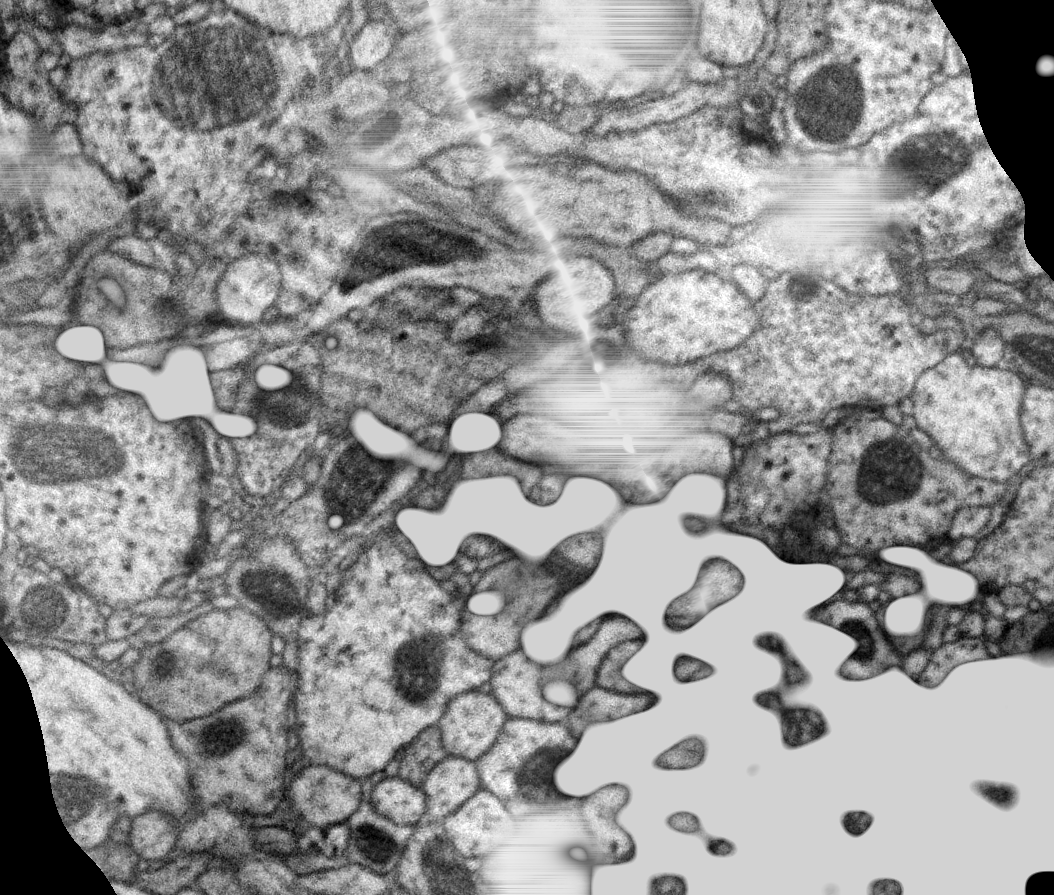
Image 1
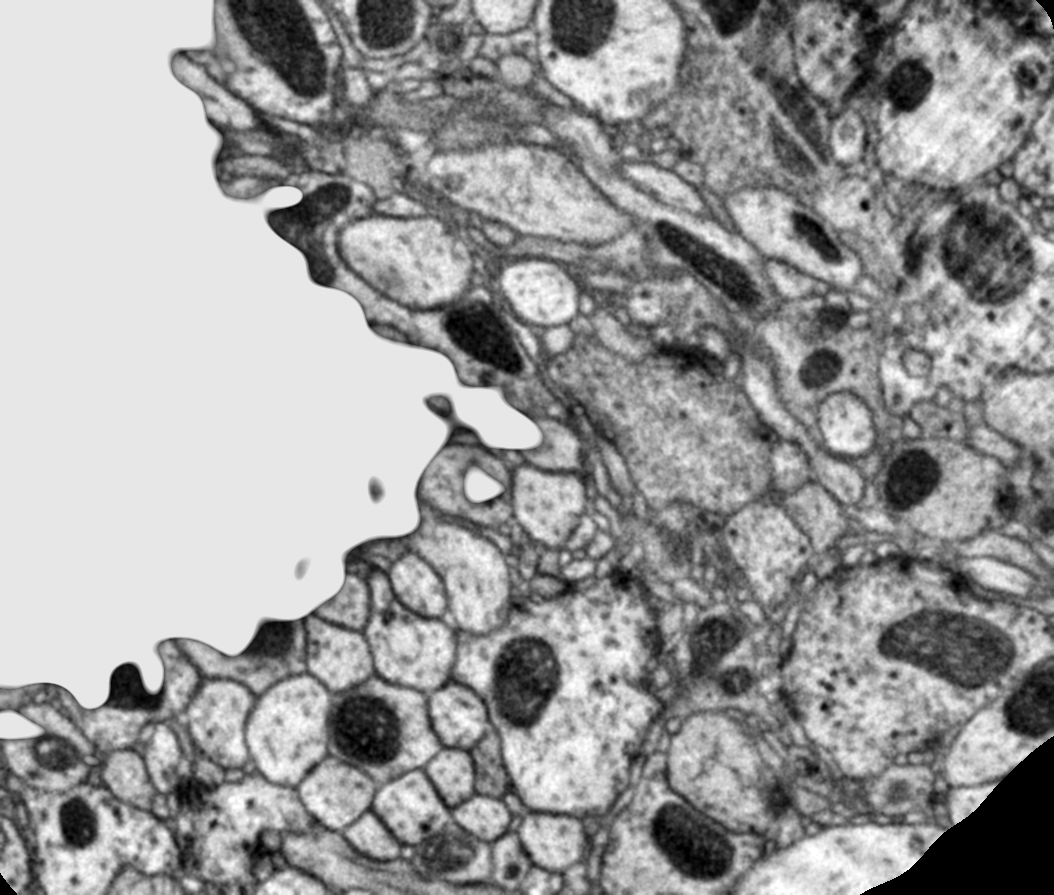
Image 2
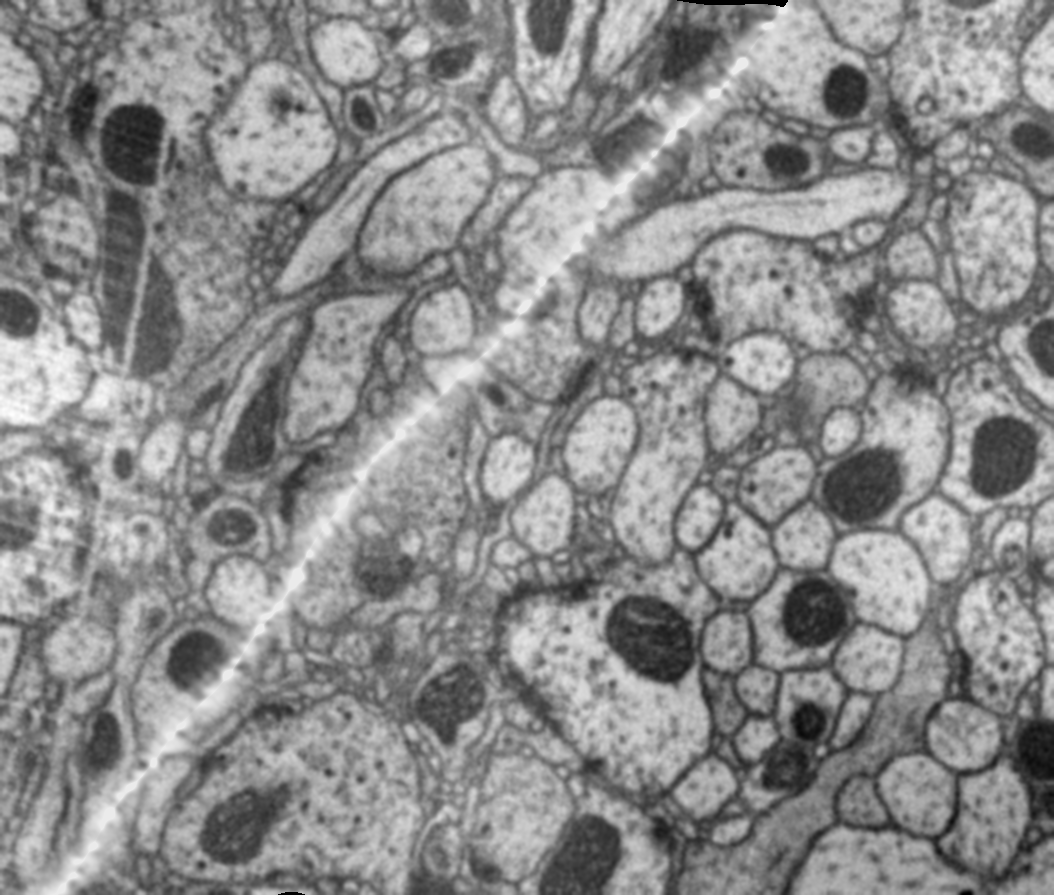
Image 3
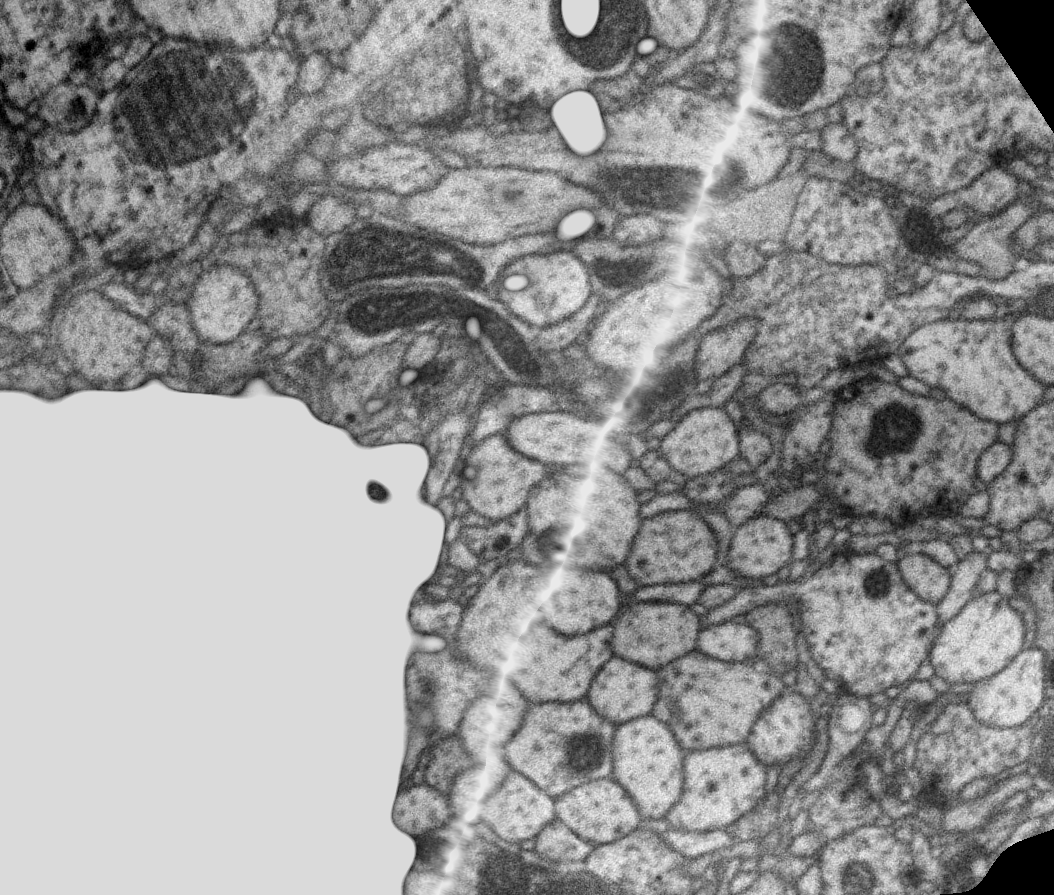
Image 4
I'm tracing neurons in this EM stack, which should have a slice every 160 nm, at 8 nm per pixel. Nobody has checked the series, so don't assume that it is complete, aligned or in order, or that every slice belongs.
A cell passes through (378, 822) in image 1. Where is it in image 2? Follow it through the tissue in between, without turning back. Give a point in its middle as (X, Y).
(512, 863)

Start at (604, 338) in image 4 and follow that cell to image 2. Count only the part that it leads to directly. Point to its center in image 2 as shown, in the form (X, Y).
(423, 262)

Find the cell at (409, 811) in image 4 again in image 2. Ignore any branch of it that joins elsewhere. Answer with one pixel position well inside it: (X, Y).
(487, 816)

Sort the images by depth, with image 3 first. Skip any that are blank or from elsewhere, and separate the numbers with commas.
3, 2, 1, 4

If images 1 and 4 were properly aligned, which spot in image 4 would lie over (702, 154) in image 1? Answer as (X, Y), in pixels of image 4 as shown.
(669, 149)

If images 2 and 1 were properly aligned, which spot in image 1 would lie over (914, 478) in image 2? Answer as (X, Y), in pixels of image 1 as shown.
(167, 317)

